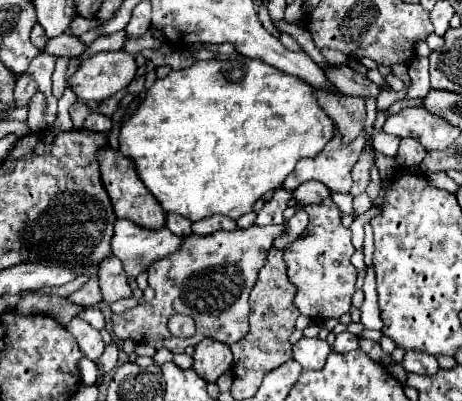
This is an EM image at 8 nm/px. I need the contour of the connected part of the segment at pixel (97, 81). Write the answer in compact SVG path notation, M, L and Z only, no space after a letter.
M98 52L80 62L80 68L68 78L68 86L80 100L106 100L126 88L136 74L134 56L118 52Z

